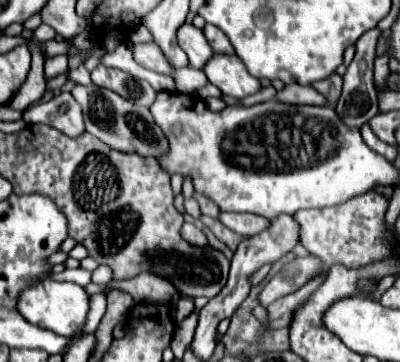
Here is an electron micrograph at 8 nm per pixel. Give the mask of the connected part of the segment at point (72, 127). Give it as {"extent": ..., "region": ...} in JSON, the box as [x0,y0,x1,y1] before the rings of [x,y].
{"extent":[22,92,84,136],"region":[[[62,92],[54,96],[50,102],[30,106],[22,114],[26,124],[48,124],[64,132],[66,136],[80,136],[84,132],[84,122],[82,122],[82,110],[80,104],[72,98],[72,94]]]}

